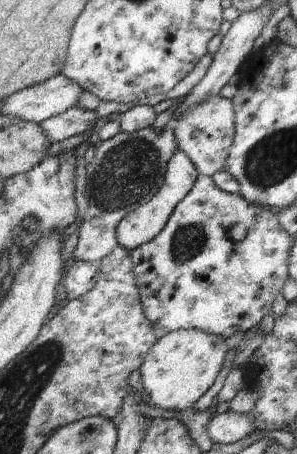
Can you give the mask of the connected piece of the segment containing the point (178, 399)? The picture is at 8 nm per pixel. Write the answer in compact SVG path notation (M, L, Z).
M189 328L172 331L154 344L140 368L141 382L148 404L164 411L190 410L212 388L222 372L228 344L223 336Z

